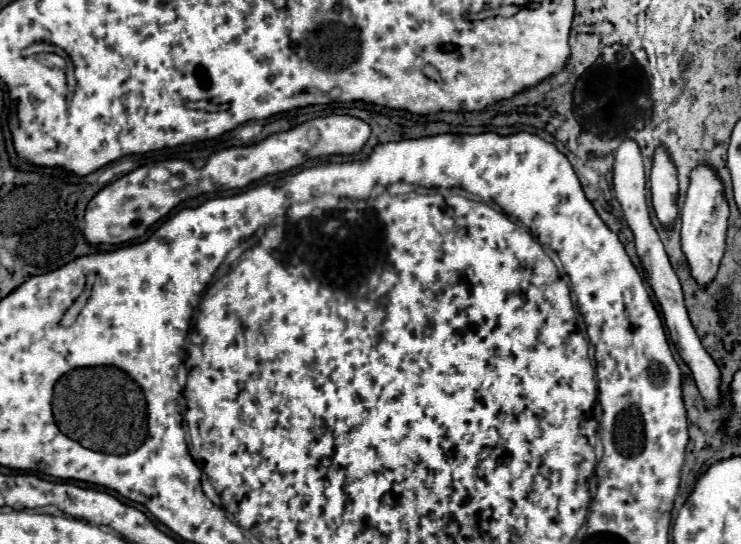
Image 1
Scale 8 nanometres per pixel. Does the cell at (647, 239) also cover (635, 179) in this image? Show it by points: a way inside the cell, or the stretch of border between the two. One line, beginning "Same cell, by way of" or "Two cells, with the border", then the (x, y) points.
Same cell, by way of (643, 211), (627, 190)

